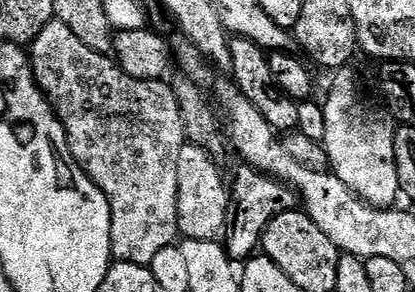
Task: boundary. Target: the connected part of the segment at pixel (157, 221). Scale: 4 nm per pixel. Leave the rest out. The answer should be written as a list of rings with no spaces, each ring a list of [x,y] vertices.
[[[60,21],[49,22],[44,28],[44,32],[40,32],[40,36],[36,36],[36,40],[30,43],[28,47],[28,57],[30,66],[34,69],[34,79],[37,80],[39,88],[46,95],[46,100],[51,108],[54,109],[54,115],[62,121],[62,127],[66,133],[66,139],[70,145],[72,156],[80,164],[80,168],[90,179],[97,184],[100,192],[104,192],[104,196],[110,205],[110,253],[117,261],[127,262],[128,264],[136,264],[137,266],[149,267],[152,260],[156,260],[156,255],[163,248],[175,245],[179,241],[178,233],[178,181],[176,180],[176,160],[180,160],[180,148],[187,143],[184,124],[181,122],[180,105],[178,105],[176,96],[173,94],[173,88],[169,81],[163,80],[153,82],[152,80],[136,80],[132,76],[128,76],[128,72],[124,72],[118,67],[118,63],[114,61],[110,54],[101,54],[92,48],[88,48],[88,44],[76,36],[76,32],[72,32],[72,28],[68,28],[68,24]]]

